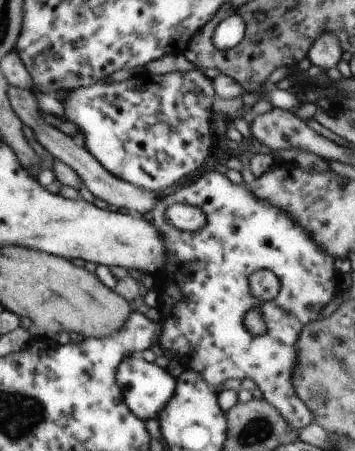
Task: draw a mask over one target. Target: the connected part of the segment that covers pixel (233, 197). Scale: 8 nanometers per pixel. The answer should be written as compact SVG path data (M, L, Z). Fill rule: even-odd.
M210 172L190 185L185 185L181 187L178 191L171 193L170 195L165 195L161 199L158 199L157 203L154 205L154 208L143 214L141 216L143 219L146 219L148 222L151 222L160 233L160 236L163 239L164 246L166 247L166 266L160 271L160 273L153 274L152 279L154 281L154 286L160 294L160 300L157 305L157 310L160 313L160 322L162 323L162 331L158 337L159 347L164 350L171 350L175 352L175 356L182 363L183 367L191 368L194 372L202 375L202 378L208 383L208 386L211 386L214 390L218 391L218 385L223 383L225 379L251 379L255 385L257 385L259 391L261 391L263 397L271 404L273 404L283 415L283 419L286 420L290 427L296 430L300 430L305 426L313 423L314 415L310 412L310 408L306 406L298 398L294 391L294 386L292 383L292 372L295 371L296 363L299 363L297 360L297 350L296 343L298 341L299 335L301 335L301 329L305 327L307 322L317 320L317 315L319 311L327 304L331 299L333 299L333 293L335 293L335 275L333 275L333 257L327 255L321 249L317 249L317 246L314 244L314 240L311 241L310 236L305 233L302 228L297 226L292 219L278 207L273 207L270 203L266 201L258 200L253 197L253 192L248 191L244 187L244 183L239 185L233 185L222 173L219 172ZM174 203L181 203L191 206L199 206L206 215L206 225L197 232L188 233L183 232L182 230L175 229L165 218L164 213L166 209L173 205ZM257 270L269 270L271 273L274 273L279 280L279 291L272 295L269 300L266 302L258 302L257 298L252 296L248 286L248 275ZM252 307L256 307L263 316L265 320L266 330L258 336L251 335L247 328L243 325L243 315L245 312Z

